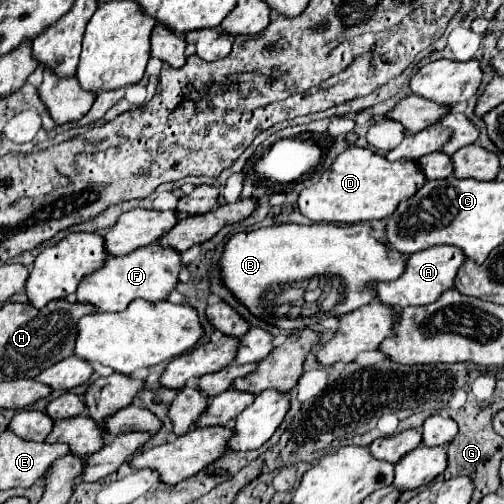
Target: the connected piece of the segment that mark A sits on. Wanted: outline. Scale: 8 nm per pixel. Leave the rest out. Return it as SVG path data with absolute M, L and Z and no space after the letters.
M435 246L435 248L427 248L423 252L415 252L415 254L407 256L405 272L397 280L377 284L377 300L381 304L391 306L393 310L413 306L413 304L415 306L431 304L441 296L441 292L445 292L453 286L457 270L463 262L465 262L463 252L453 246Z

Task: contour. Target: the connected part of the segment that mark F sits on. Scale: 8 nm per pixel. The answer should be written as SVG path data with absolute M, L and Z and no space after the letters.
M155 242L131 254L113 256L107 260L107 264L103 264L103 268L99 268L99 272L91 272L91 276L85 276L83 284L79 284L77 288L77 302L91 304L103 312L121 312L135 298L159 302L165 300L165 296L177 286L181 270L181 254L173 248L163 248Z

